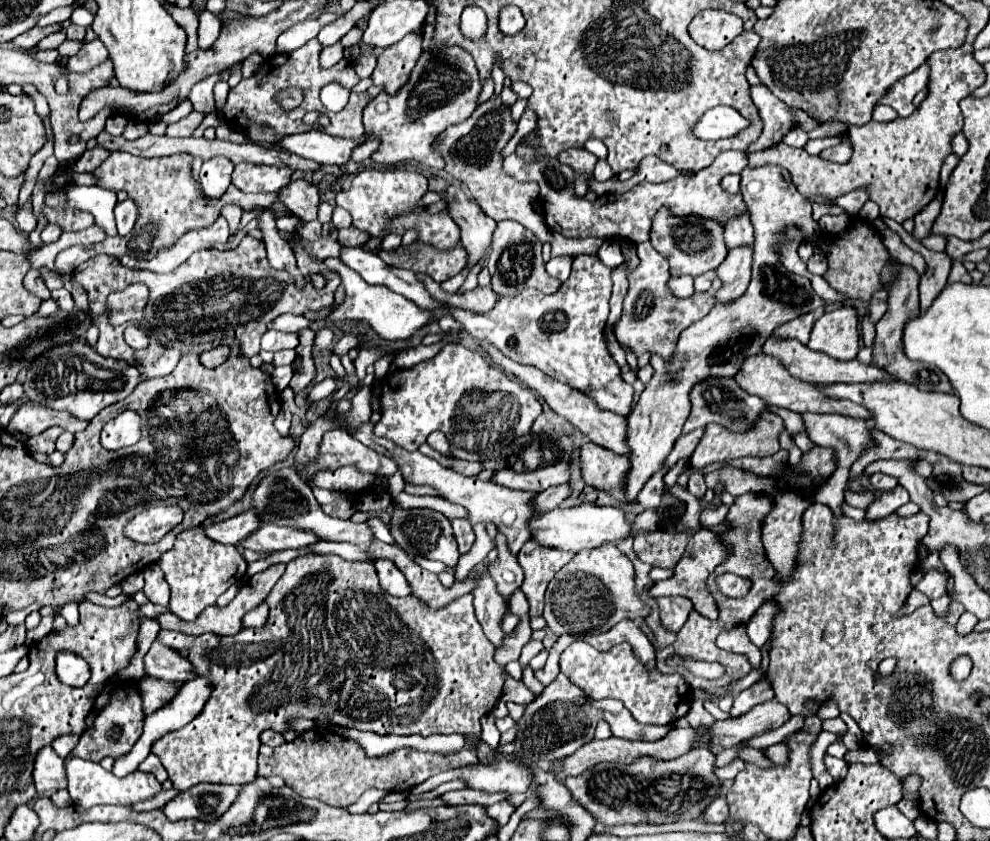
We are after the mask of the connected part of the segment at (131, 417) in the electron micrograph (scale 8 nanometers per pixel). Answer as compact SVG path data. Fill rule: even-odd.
M126 410L102 428L102 448L118 450L132 446L140 440L140 416L134 410Z

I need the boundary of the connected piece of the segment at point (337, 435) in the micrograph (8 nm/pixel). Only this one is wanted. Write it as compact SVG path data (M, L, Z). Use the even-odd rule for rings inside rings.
M342 429L327 431L320 444L320 458L318 462L310 464L306 468L306 474L314 474L318 470L336 470L340 466L358 466L362 472L380 474L380 476L392 476L398 470L398 464L368 446L360 444L358 440L350 438L350 434Z

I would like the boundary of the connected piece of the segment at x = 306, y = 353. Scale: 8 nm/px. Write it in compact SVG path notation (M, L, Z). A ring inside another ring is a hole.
M304 328L300 332L300 350L298 350L298 362L292 364L294 376L290 382L290 388L294 394L304 390L314 378L316 378L316 364L312 360L312 344L314 344L314 332L310 328Z

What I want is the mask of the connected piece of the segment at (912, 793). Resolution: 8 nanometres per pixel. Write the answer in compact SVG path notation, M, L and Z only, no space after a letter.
M908 776L906 784L904 784L904 790L902 790L904 798L918 802L918 796L916 796L916 790L918 790L918 786L920 786L920 780L918 780L918 776Z

